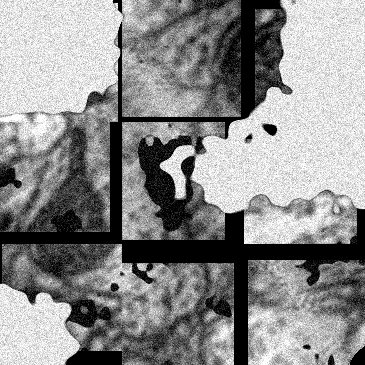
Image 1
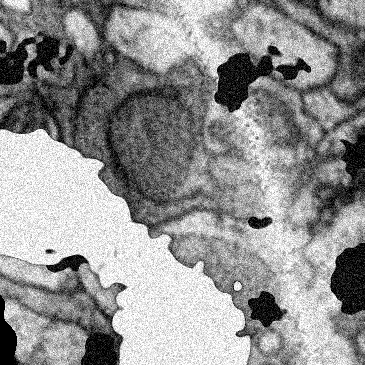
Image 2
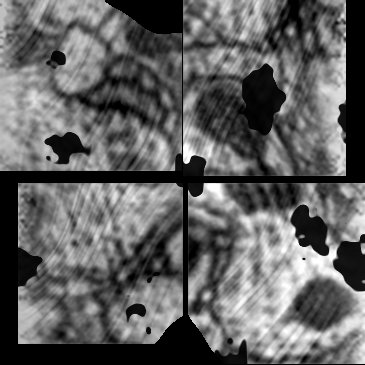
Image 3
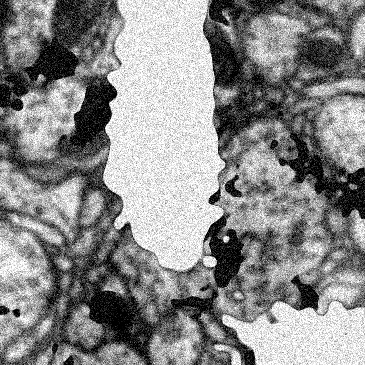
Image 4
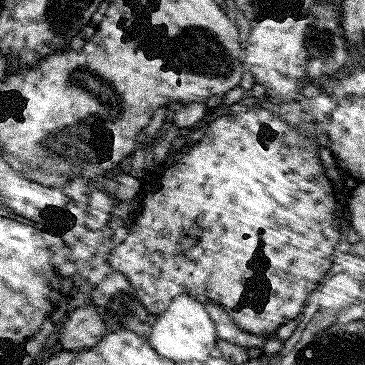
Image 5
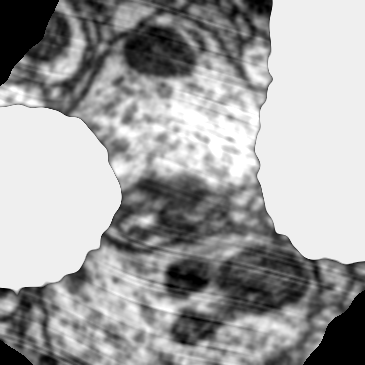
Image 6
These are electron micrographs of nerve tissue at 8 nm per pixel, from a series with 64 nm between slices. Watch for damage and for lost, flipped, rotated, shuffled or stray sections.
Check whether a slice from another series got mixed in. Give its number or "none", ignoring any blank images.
2

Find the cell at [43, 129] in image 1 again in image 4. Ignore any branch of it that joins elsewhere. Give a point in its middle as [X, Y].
[178, 344]

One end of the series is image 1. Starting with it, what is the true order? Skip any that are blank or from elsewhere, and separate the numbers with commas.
1, 6, 3, 5, 4

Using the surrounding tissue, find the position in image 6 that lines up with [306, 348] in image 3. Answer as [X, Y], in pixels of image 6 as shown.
[45, 300]

